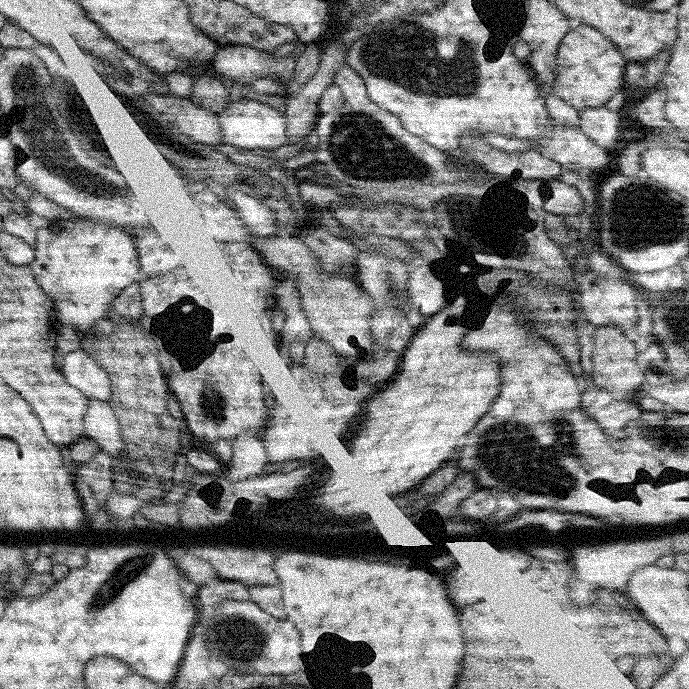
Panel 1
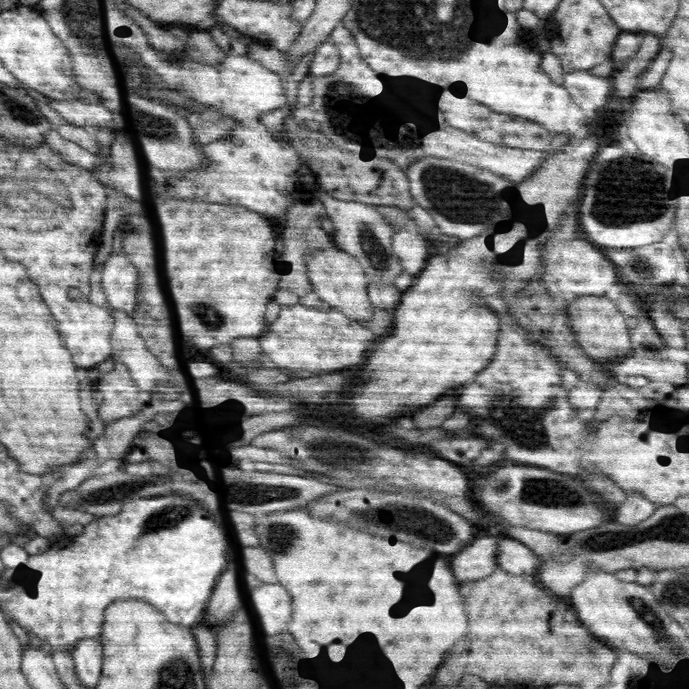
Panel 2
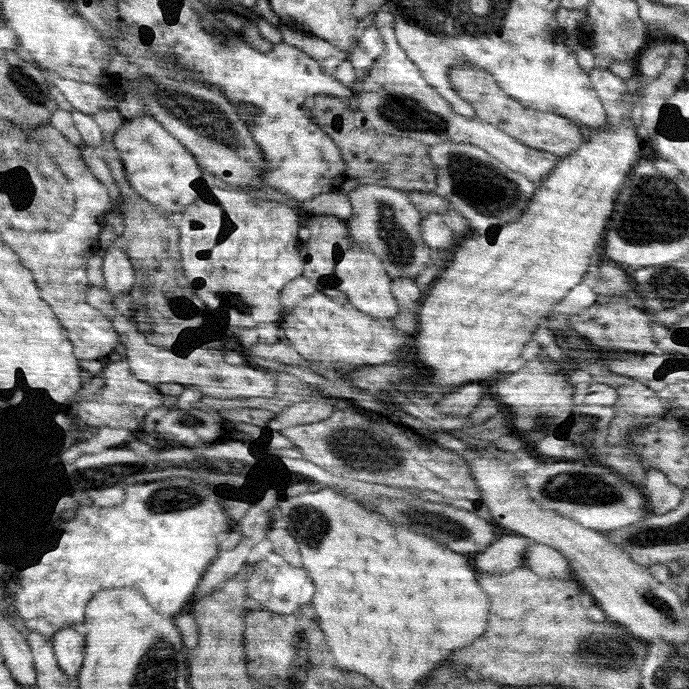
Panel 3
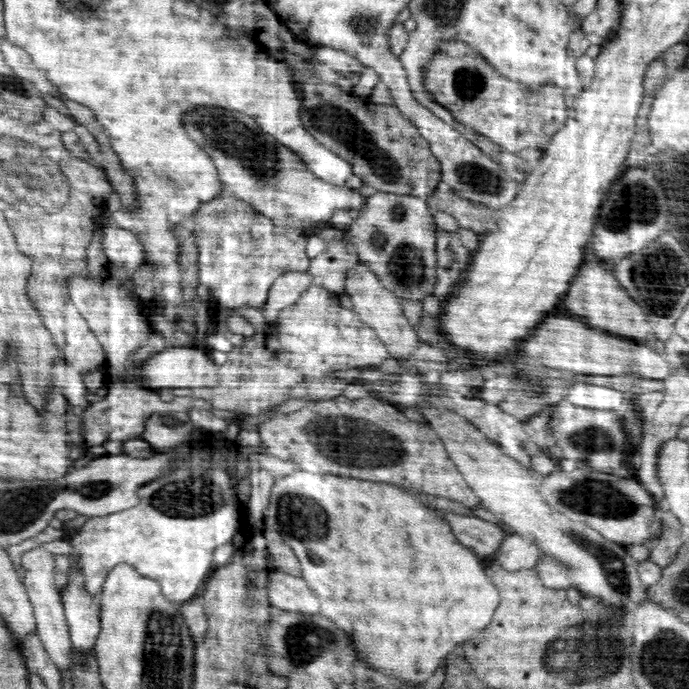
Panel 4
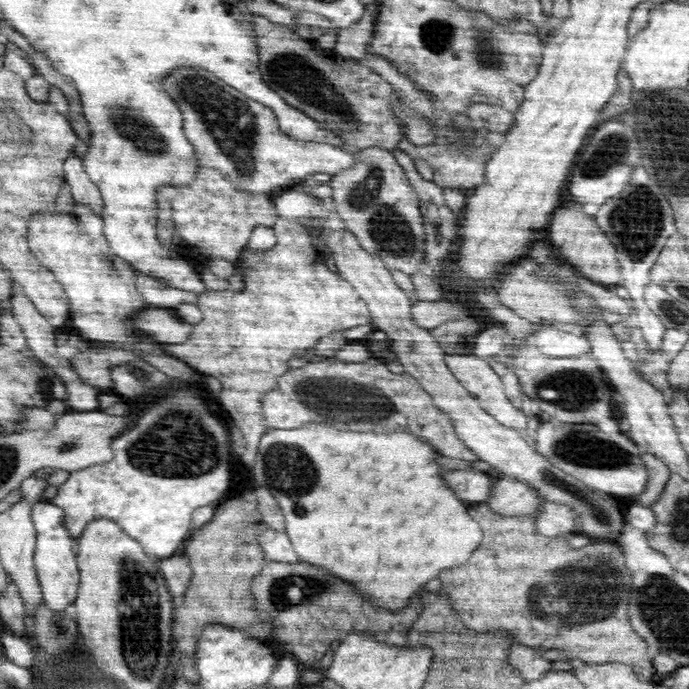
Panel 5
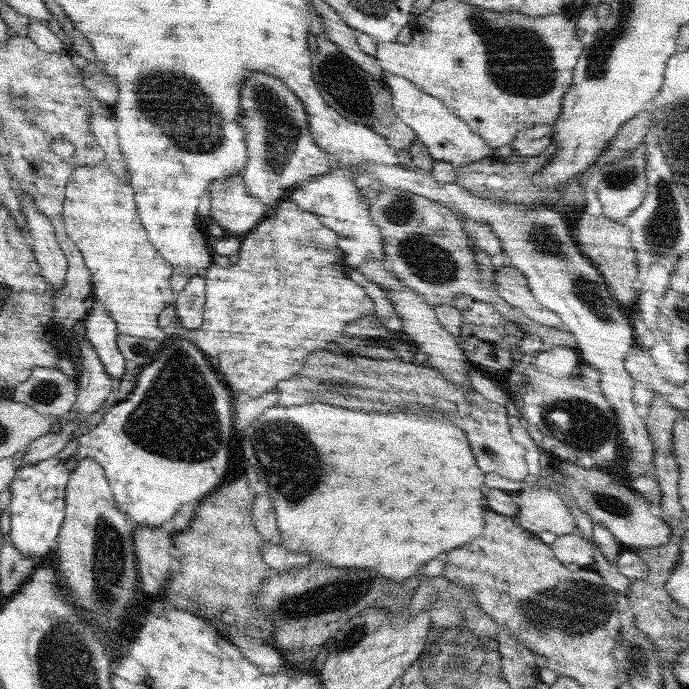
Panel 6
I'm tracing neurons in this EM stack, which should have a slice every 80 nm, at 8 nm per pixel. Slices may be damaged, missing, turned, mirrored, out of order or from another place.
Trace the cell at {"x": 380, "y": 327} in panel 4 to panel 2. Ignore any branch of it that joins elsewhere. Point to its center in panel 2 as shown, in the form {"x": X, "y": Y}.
{"x": 339, "y": 279}

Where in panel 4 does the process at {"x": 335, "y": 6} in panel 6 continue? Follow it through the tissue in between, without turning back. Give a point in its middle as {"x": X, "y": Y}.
{"x": 346, "y": 14}

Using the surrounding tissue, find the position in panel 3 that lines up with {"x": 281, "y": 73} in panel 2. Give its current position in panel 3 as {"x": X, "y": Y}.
{"x": 320, "y": 59}

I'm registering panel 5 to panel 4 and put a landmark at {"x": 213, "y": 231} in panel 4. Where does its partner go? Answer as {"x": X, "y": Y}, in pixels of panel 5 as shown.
{"x": 180, "y": 187}

